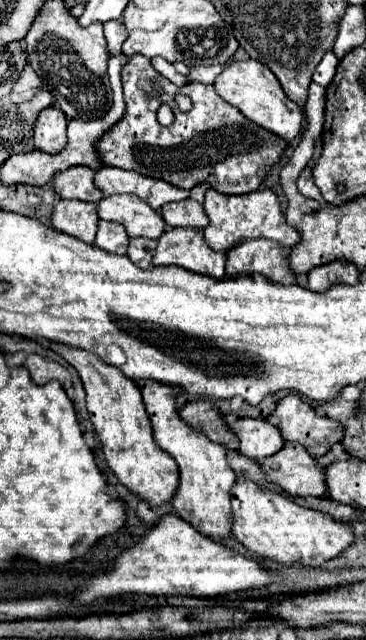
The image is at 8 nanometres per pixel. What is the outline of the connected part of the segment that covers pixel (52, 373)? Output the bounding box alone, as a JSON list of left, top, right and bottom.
[25,355,69,385]

